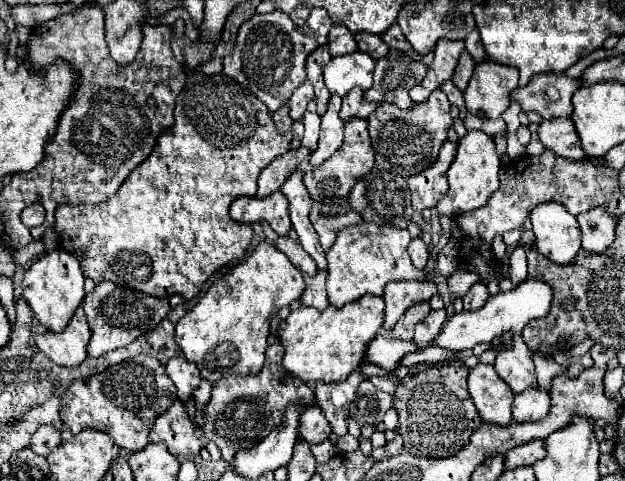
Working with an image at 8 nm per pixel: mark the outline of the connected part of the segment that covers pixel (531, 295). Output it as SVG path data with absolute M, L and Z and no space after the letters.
M526 279L524 283L516 285L510 291L488 297L486 305L478 311L456 313L448 321L444 331L436 337L434 345L462 351L472 349L478 343L492 343L496 337L502 337L504 333L520 333L526 327L526 323L546 317L550 311L550 303L552 303L552 287L540 279Z

